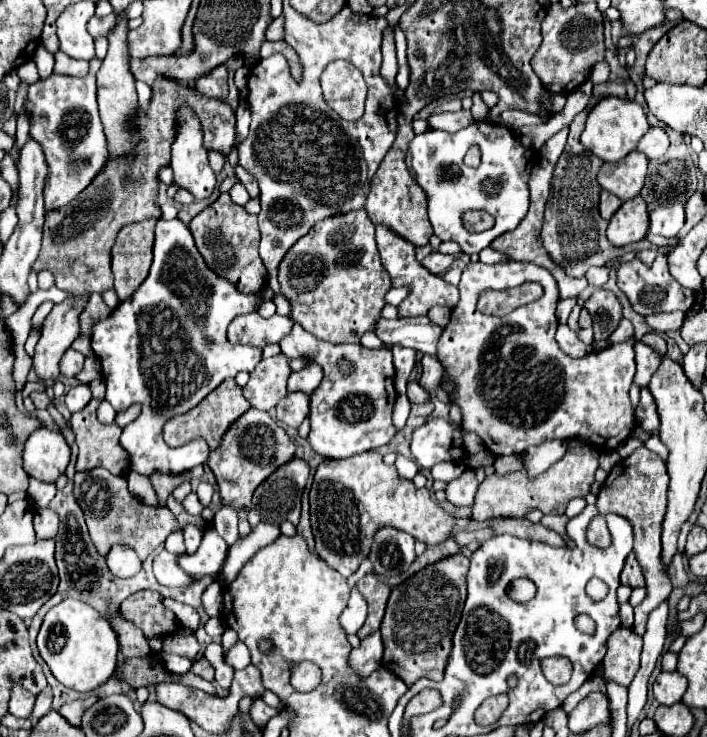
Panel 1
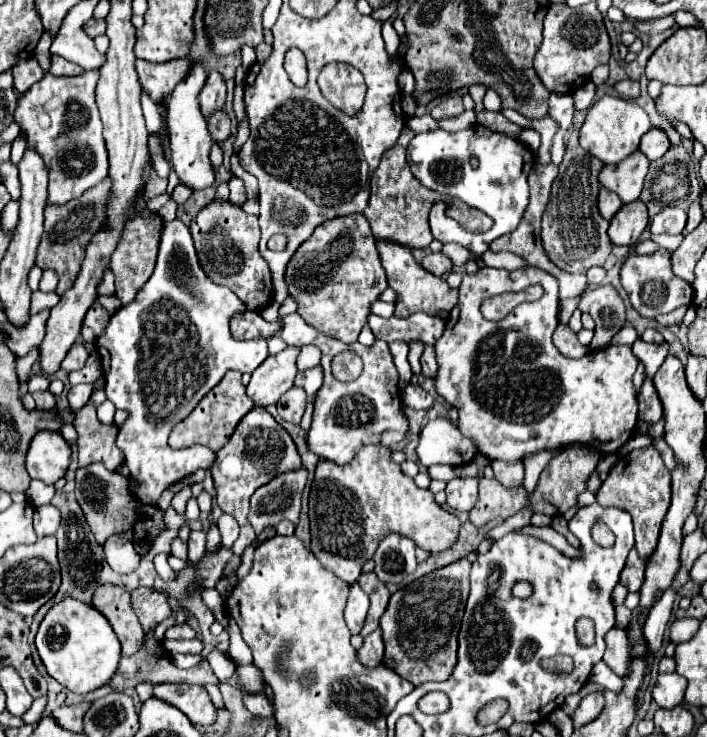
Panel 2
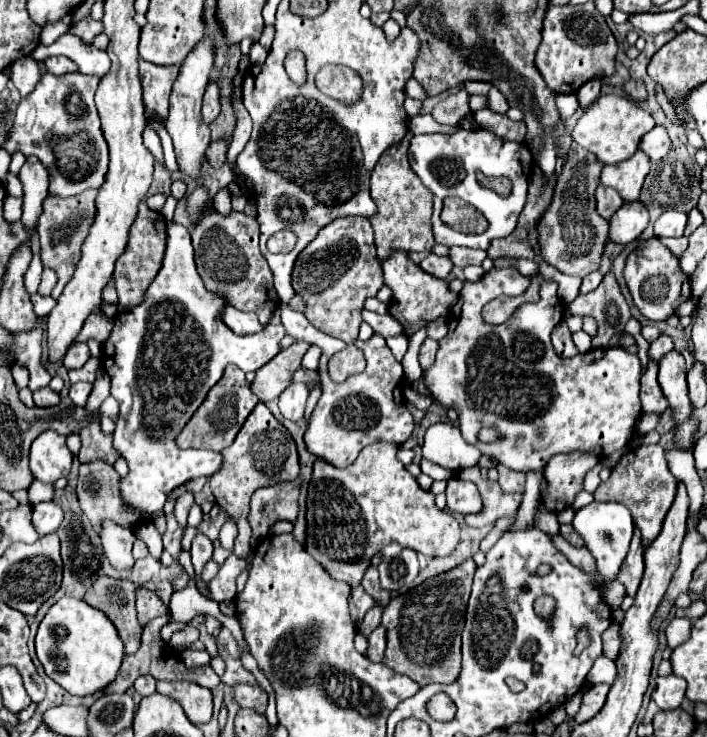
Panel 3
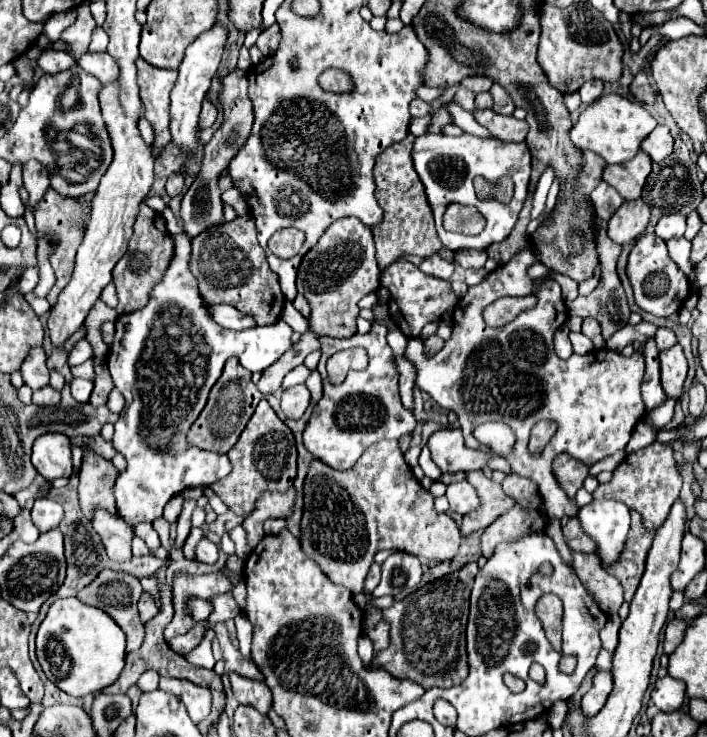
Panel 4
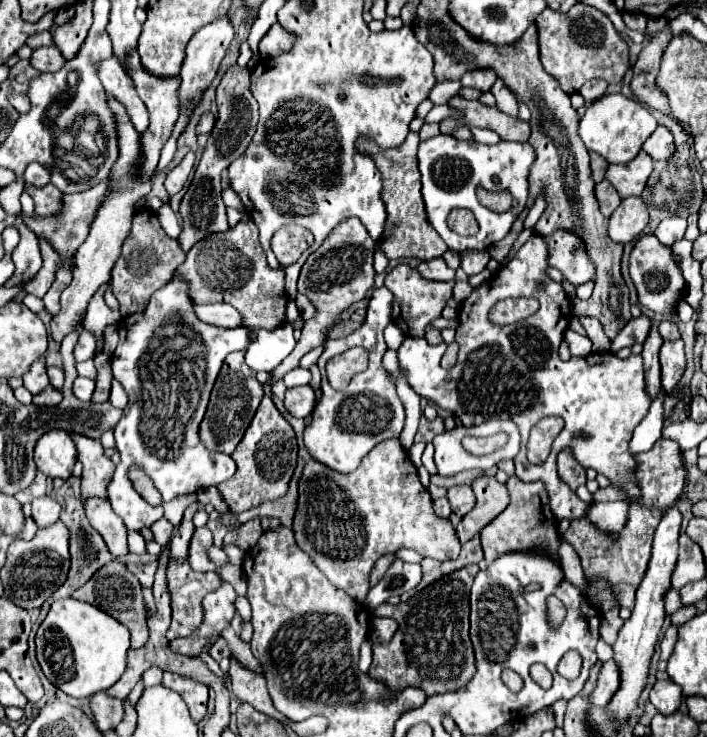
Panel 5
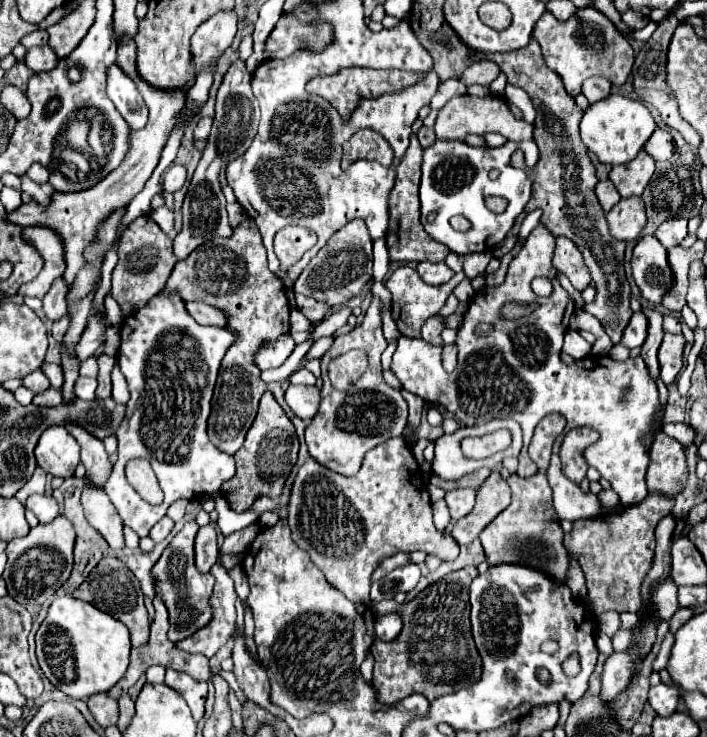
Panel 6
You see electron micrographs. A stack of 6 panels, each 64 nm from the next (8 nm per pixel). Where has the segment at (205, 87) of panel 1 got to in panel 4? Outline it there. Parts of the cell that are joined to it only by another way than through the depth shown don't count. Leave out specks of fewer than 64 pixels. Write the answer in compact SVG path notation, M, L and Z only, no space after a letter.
M204 100L204 104L202 104L202 112L200 112L200 122L198 122L198 126L200 126L200 130L204 130L204 128L210 128L212 124L214 124L214 120L216 120L216 108L208 102L208 100Z

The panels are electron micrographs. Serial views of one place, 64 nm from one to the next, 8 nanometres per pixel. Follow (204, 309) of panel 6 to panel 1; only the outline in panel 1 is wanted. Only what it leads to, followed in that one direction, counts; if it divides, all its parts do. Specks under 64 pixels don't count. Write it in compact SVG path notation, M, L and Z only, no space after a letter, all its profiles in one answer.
M258 312L236 316L230 322L228 340L234 344L250 344L264 348L266 344L280 342L292 328L292 320L274 314L272 318L260 318Z

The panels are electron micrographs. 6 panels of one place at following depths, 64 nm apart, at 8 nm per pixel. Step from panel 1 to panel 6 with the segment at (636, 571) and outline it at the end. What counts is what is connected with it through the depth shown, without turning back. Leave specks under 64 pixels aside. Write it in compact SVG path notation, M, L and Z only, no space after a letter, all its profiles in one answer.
M648 494L642 502L634 506L624 506L614 514L604 514L598 518L576 520L570 536L564 536L564 546L572 558L578 560L586 586L588 598L586 606L596 616L606 610L616 612L638 612L642 606L640 586L648 574L654 560L654 528L660 518L672 512L674 498L662 498L662 494Z

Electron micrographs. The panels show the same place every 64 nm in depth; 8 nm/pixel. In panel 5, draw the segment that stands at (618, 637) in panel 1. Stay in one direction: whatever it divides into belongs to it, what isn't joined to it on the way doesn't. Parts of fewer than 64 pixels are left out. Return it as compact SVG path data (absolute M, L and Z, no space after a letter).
M608 610L602 614L602 620L600 620L600 636L608 642L608 644L614 644L616 640L616 634L622 626L622 618L618 616L618 610Z

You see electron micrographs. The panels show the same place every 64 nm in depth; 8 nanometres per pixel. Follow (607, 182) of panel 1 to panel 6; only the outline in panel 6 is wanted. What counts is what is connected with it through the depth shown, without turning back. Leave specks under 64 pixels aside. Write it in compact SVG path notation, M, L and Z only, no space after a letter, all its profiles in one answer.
M642 150L632 162L612 166L610 180L614 182L622 198L630 198L630 196L642 196L652 174L654 174L654 160Z

